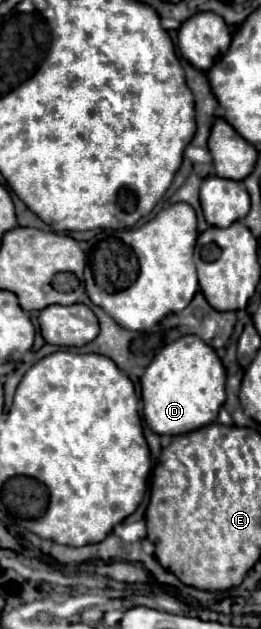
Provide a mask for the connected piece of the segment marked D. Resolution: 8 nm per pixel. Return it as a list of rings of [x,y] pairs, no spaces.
[[[185,335],[165,345],[141,377],[143,419],[153,433],[181,435],[213,423],[225,403],[225,369],[217,353],[197,335]]]

